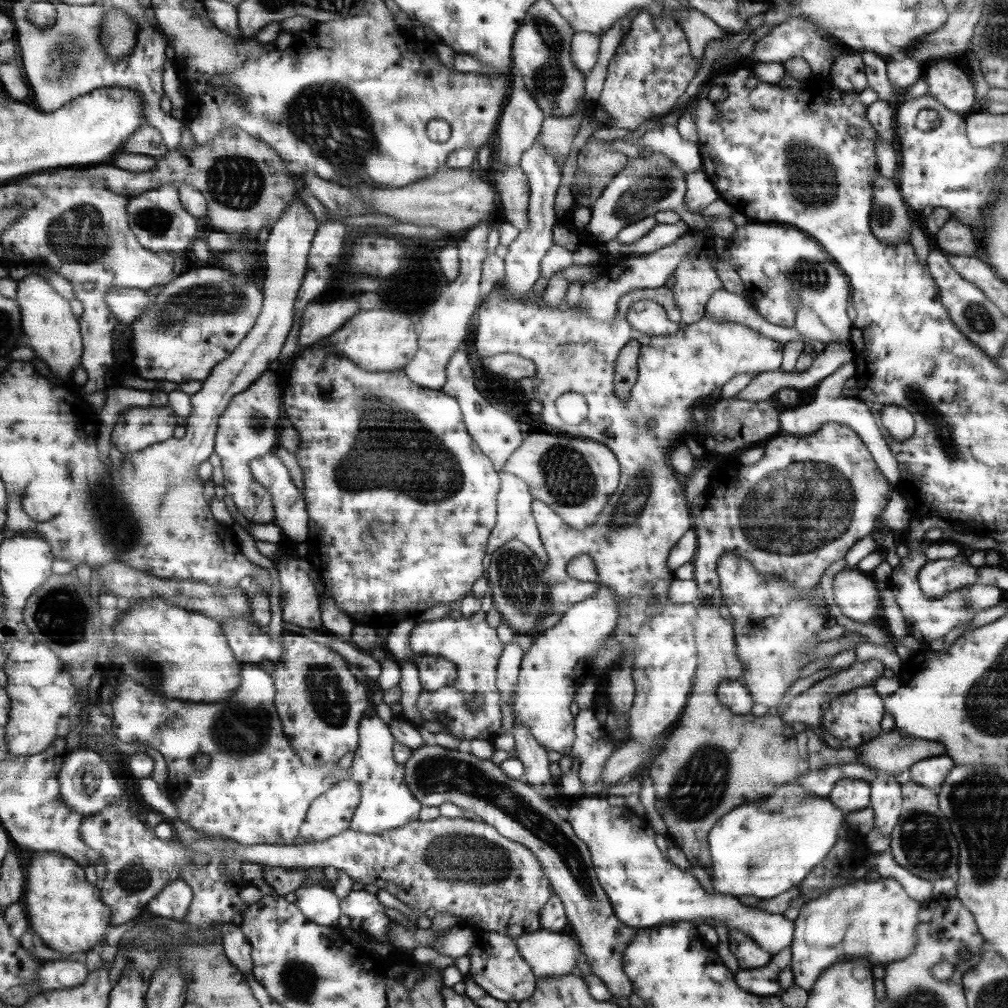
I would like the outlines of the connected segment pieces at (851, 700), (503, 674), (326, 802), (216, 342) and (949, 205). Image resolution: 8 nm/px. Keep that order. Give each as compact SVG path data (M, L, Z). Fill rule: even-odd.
M860 687L845 692L829 702L827 710L822 711L821 728L843 741L847 747L854 748L854 746L881 734L882 730L879 727L879 722L883 718L883 713L883 698L877 696L873 687Z
M516 642L507 643L501 651L496 666L496 686L500 690L501 702L512 703L522 656L523 653Z
M339 780L311 804L299 836L306 843L319 842L349 829L361 787L354 780Z
M215 266L199 267L193 271L184 270L175 280L171 281L169 286L165 286L161 294L153 296L154 302L146 308L144 314L142 314L134 323L129 324L132 328L128 344L130 345L133 353L133 360L135 370L137 370L138 376L147 380L167 380L169 382L175 382L181 384L183 382L191 382L191 380L198 380L205 382L208 380L209 375L212 374L212 370L225 359L228 359L236 349L240 347L243 339L252 331L252 328L256 326L260 314L264 308L263 293L256 290L255 284L251 282L245 282L236 276L233 276L228 270Z
M931 96L907 100L895 109L896 150L899 156L897 186L905 204L911 211L922 212L925 206L945 208L955 220L971 228L974 233L984 226L985 208L991 202L989 176L999 168L1003 160L1003 146L999 143L990 147L976 147L967 140L964 118L951 112ZM922 109L935 110L939 115L939 126L921 132L914 126L915 116Z

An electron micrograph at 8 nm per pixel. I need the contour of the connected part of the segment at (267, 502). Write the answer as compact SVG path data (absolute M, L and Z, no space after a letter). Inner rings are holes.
M269 369L247 390L237 393L220 418L216 436L216 454L221 458L224 473L222 492L228 493L237 510L254 524L275 524L276 506L272 492L255 480L250 464L252 460L273 454L280 448L280 429L285 417L285 375L279 369Z

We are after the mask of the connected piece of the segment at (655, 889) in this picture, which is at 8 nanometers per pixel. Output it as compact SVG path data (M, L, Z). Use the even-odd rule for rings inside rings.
M605 795L572 801L567 821L576 837L588 845L597 880L611 902L612 911L620 921L636 929L656 926L663 920L689 921L695 918L723 920L728 932L737 929L754 940L770 955L788 948L792 941L793 921L780 914L766 913L742 905L731 895L707 895L690 872L681 871L665 858L655 846L655 832L627 806L610 806Z

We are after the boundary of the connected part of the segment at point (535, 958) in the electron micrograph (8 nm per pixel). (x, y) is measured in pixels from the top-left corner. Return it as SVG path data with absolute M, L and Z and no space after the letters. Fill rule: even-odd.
M539 929L512 939L536 979L571 974L582 953L578 940L562 932Z

